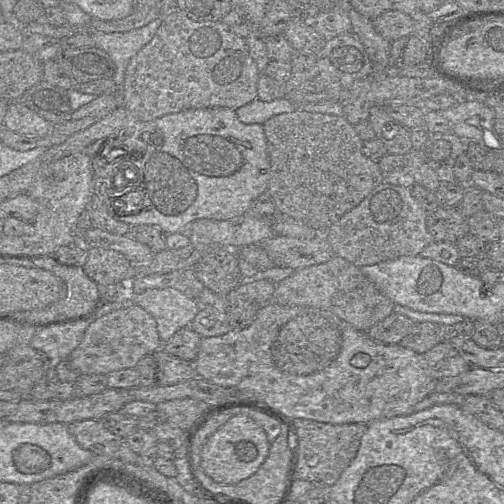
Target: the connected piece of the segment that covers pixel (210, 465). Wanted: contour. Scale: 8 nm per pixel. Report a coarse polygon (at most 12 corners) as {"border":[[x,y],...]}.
{"border":[[237,414],[208,438],[201,467],[236,484],[259,469],[265,430]]}

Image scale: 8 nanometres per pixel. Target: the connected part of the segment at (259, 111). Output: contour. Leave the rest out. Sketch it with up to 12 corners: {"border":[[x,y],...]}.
{"border":[[258,98],[235,110],[243,124],[263,124],[296,110],[287,98]]}

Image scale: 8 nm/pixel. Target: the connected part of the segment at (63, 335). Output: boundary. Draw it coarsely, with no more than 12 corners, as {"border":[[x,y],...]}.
{"border":[[111,302],[85,318],[37,329],[29,345],[51,367],[68,359],[93,321],[127,303]]}

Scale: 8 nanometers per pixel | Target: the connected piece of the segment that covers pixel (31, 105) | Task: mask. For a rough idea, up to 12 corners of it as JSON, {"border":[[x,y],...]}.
{"border":[[43,80],[18,101],[52,125],[73,112],[67,90]]}

